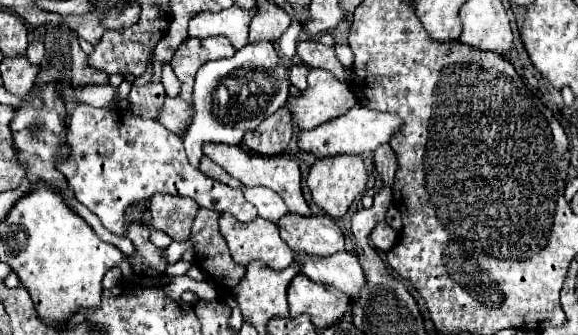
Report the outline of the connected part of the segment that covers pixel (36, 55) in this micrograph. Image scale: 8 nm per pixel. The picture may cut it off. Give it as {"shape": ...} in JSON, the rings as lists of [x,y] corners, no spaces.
{"shape":[[[36,32],[36,39],[29,43],[26,51],[27,58],[30,63],[34,65],[41,65],[46,54],[46,48],[43,42],[40,40],[40,33]]]}

